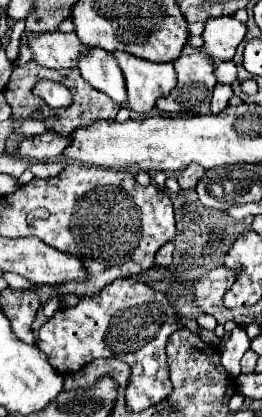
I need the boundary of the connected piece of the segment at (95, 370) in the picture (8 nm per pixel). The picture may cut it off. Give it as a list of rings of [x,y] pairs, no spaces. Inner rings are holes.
[[[115,357],[113,359],[95,359],[95,361],[91,361],[91,387],[101,375],[111,375],[113,379],[117,379],[119,393],[121,393],[127,387],[131,371],[129,371],[127,363],[123,363],[121,359],[115,359]]]

